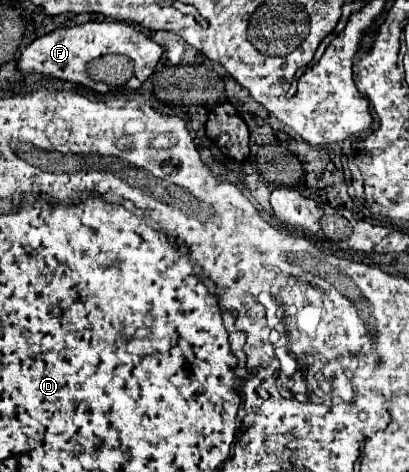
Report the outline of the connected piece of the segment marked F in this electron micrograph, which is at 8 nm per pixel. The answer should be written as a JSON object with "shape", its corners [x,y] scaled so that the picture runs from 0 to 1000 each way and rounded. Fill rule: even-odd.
{"shape":[[[220,44],[205,53],[181,53],[181,57],[147,57],[117,74],[88,78],[78,91],[68,91],[54,104],[39,146],[49,155],[98,155],[98,159],[117,159],[117,163],[159,174],[193,176],[225,186],[242,199],[257,199],[267,193],[267,182],[257,176],[230,174],[213,155],[205,155],[205,142],[215,129],[225,129],[244,117],[318,117],[318,125],[328,129],[328,163],[308,176],[308,184],[337,189],[377,155],[377,142],[386,138],[396,108],[401,108],[401,100],[391,100],[386,91],[377,91],[372,83],[347,74],[323,53],[308,53],[293,44],[269,44],[269,49]]]}

